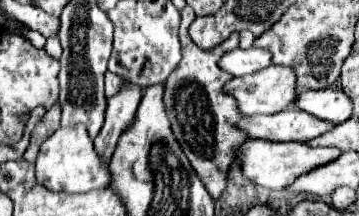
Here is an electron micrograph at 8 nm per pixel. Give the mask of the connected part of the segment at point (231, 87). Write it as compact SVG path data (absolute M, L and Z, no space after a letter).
M270 65L254 75L246 77L234 77L226 83L226 93L232 95L238 101L238 107L244 115L272 115L280 113L282 109L294 107L294 97L298 97L296 91L296 77L294 69L286 65Z

